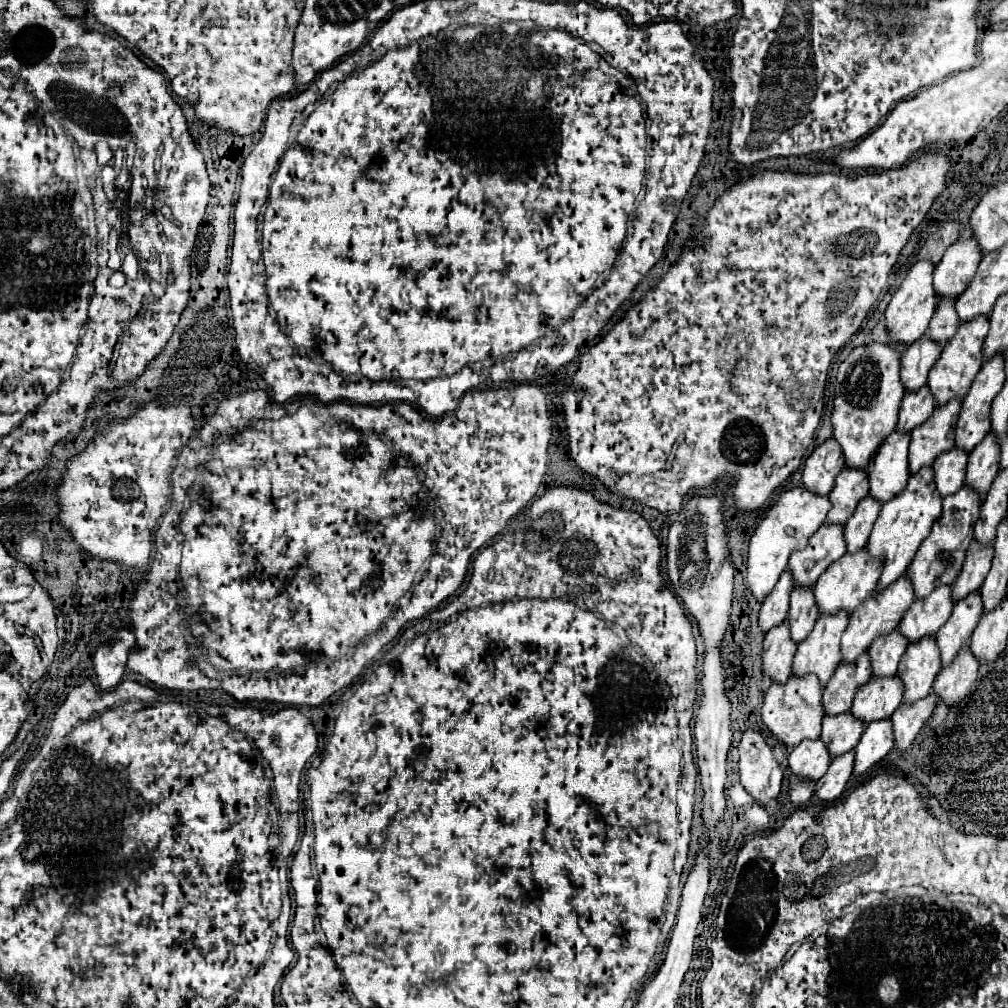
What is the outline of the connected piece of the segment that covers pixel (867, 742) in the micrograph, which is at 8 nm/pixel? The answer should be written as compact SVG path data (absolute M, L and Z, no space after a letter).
M890 718L870 722L856 746L854 772L864 774L870 766L880 762L894 746L894 730Z

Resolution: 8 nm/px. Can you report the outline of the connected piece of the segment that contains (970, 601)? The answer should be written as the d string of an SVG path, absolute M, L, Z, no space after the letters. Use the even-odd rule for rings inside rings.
M974 590L972 594L968 594L966 598L954 604L954 610L948 622L936 634L944 666L950 660L954 660L954 654L960 650L960 646L970 640L970 634L974 632L974 626L978 624L978 618L982 616L982 612L984 612L984 606L982 606L980 590Z

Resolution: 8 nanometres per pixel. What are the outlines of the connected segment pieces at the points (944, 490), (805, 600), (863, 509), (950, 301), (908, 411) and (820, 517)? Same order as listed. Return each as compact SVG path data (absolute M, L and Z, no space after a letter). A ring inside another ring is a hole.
M954 446L946 454L940 454L932 468L934 468L934 482L942 496L956 494L964 486L966 476L966 464L968 464L968 452Z
M794 586L792 596L790 596L790 612L788 612L788 622L790 622L790 632L794 642L802 642L816 618L818 618L818 606L814 602L814 592L810 586Z
M866 496L858 502L854 514L850 516L850 520L846 522L846 544L848 544L848 552L858 552L862 546L866 546L870 530L880 514L880 502L872 496Z
M940 298L938 300L938 306L936 306L936 312L932 316L932 322L930 322L930 336L938 342L938 344L946 344L954 332L958 330L960 326L960 318L956 314L956 298Z
M924 384L916 392L908 392L900 404L900 420L896 428L900 432L912 432L916 426L926 422L926 418L934 412L934 408L936 408L936 402L928 384Z
M792 488L784 492L778 502L768 510L766 518L756 526L756 532L750 538L750 550L748 550L748 588L756 596L758 602L762 602L774 584L778 582L780 574L788 566L788 558L794 550L800 550L806 546L808 538L818 530L818 526L826 520L826 514L830 510L830 500L826 496L814 494L808 488Z

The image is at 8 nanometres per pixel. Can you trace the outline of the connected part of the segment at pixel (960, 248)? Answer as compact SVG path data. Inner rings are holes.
M974 236L954 242L934 270L934 288L938 296L958 296L970 284L976 266L982 260L982 250Z

